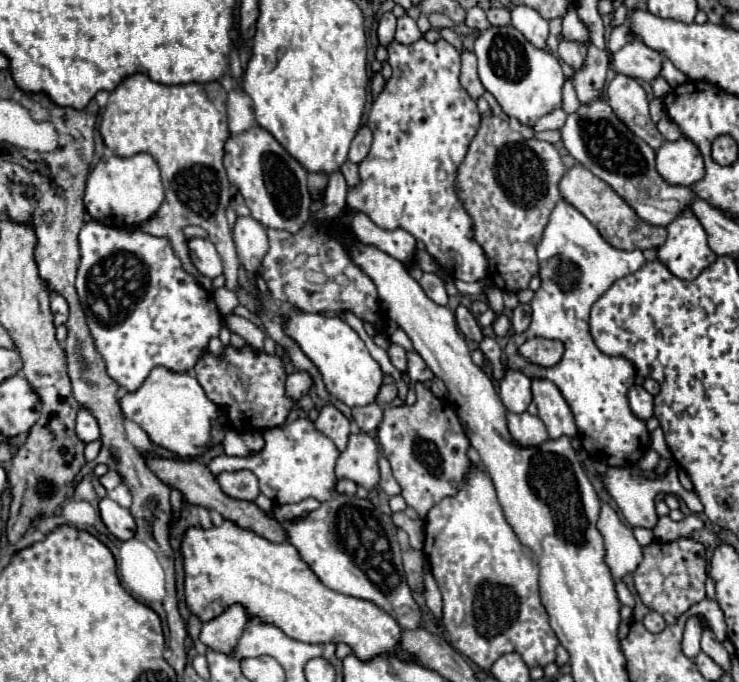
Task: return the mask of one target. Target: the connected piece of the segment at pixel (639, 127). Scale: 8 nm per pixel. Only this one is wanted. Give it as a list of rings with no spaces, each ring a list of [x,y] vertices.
[[[614,77],[606,87],[606,101],[618,119],[640,139],[644,139],[652,149],[662,145],[662,135],[658,135],[656,125],[648,115],[648,97],[646,91],[630,77]]]

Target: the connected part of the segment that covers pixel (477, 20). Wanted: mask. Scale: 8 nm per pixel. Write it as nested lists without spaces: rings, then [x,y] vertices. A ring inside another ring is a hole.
[[[472,7],[466,15],[466,21],[464,21],[470,29],[474,31],[486,31],[490,27],[490,23],[486,21],[486,13],[480,9],[480,7]]]

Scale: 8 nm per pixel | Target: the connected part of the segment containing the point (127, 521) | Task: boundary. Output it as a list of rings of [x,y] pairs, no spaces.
[[[104,497],[100,501],[100,517],[104,521],[104,525],[108,527],[108,531],[120,539],[120,541],[130,541],[136,535],[136,523],[134,517],[130,515],[130,511],[122,509],[118,503],[114,503],[112,499]]]

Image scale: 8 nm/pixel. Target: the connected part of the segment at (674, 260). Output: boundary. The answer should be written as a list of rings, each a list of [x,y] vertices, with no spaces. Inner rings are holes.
[[[686,207],[670,225],[666,225],[668,237],[662,247],[658,247],[658,259],[666,263],[666,267],[680,279],[694,279],[700,275],[702,269],[706,269],[710,263],[716,261],[716,255],[708,247],[708,235],[702,223],[692,215],[692,211]]]

